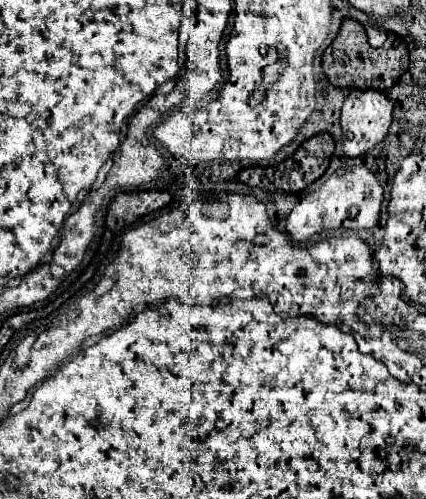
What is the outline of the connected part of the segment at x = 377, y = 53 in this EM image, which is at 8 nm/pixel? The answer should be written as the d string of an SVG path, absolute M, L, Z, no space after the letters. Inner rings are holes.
M349 17L343 19L337 37L323 53L323 71L327 79L335 87L345 87L345 89L387 91L407 69L409 69L409 55L407 55L407 45L401 37L389 33L385 43L375 49L367 41L365 27Z

